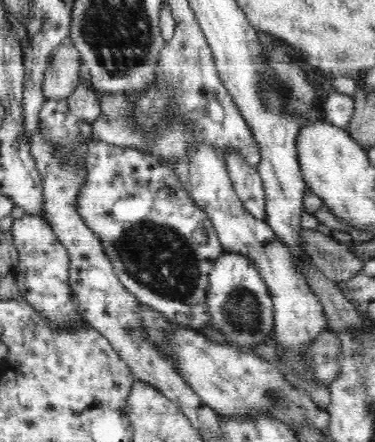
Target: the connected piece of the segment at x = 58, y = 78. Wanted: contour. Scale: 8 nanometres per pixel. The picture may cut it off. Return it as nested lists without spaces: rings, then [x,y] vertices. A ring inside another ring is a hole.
[[[65,41],[54,52],[46,69],[43,83],[45,100],[67,100],[81,84],[80,54],[71,41]]]

